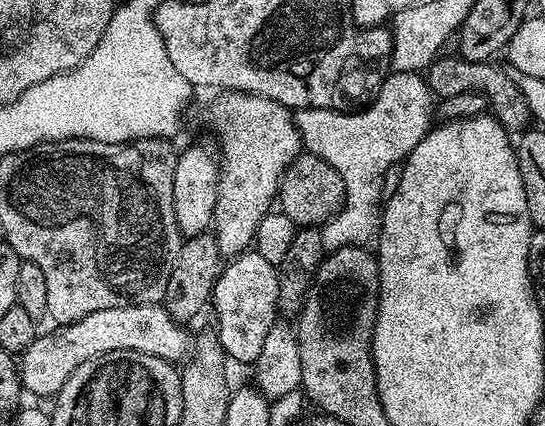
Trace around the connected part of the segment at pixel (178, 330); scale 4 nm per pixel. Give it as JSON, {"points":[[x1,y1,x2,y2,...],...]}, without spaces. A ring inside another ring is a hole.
{"points":[[164,304,156,305,128,305,127,307,107,307,107,311,91,311,83,319,79,319,70,325,53,327,50,333,42,332,19,357,19,376,26,394,34,393,37,397,52,398,71,379,71,375,83,362,100,353,111,351,139,351,143,355,155,355,164,361,181,363,191,353,191,333,182,322,176,321]]}

